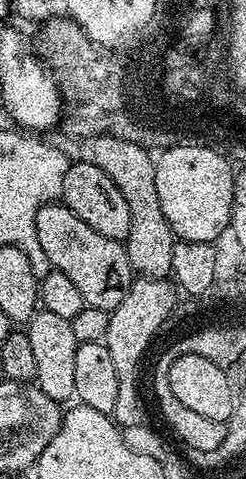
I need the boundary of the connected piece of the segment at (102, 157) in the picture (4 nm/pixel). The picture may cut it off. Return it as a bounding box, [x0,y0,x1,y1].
[88,136,175,278]

